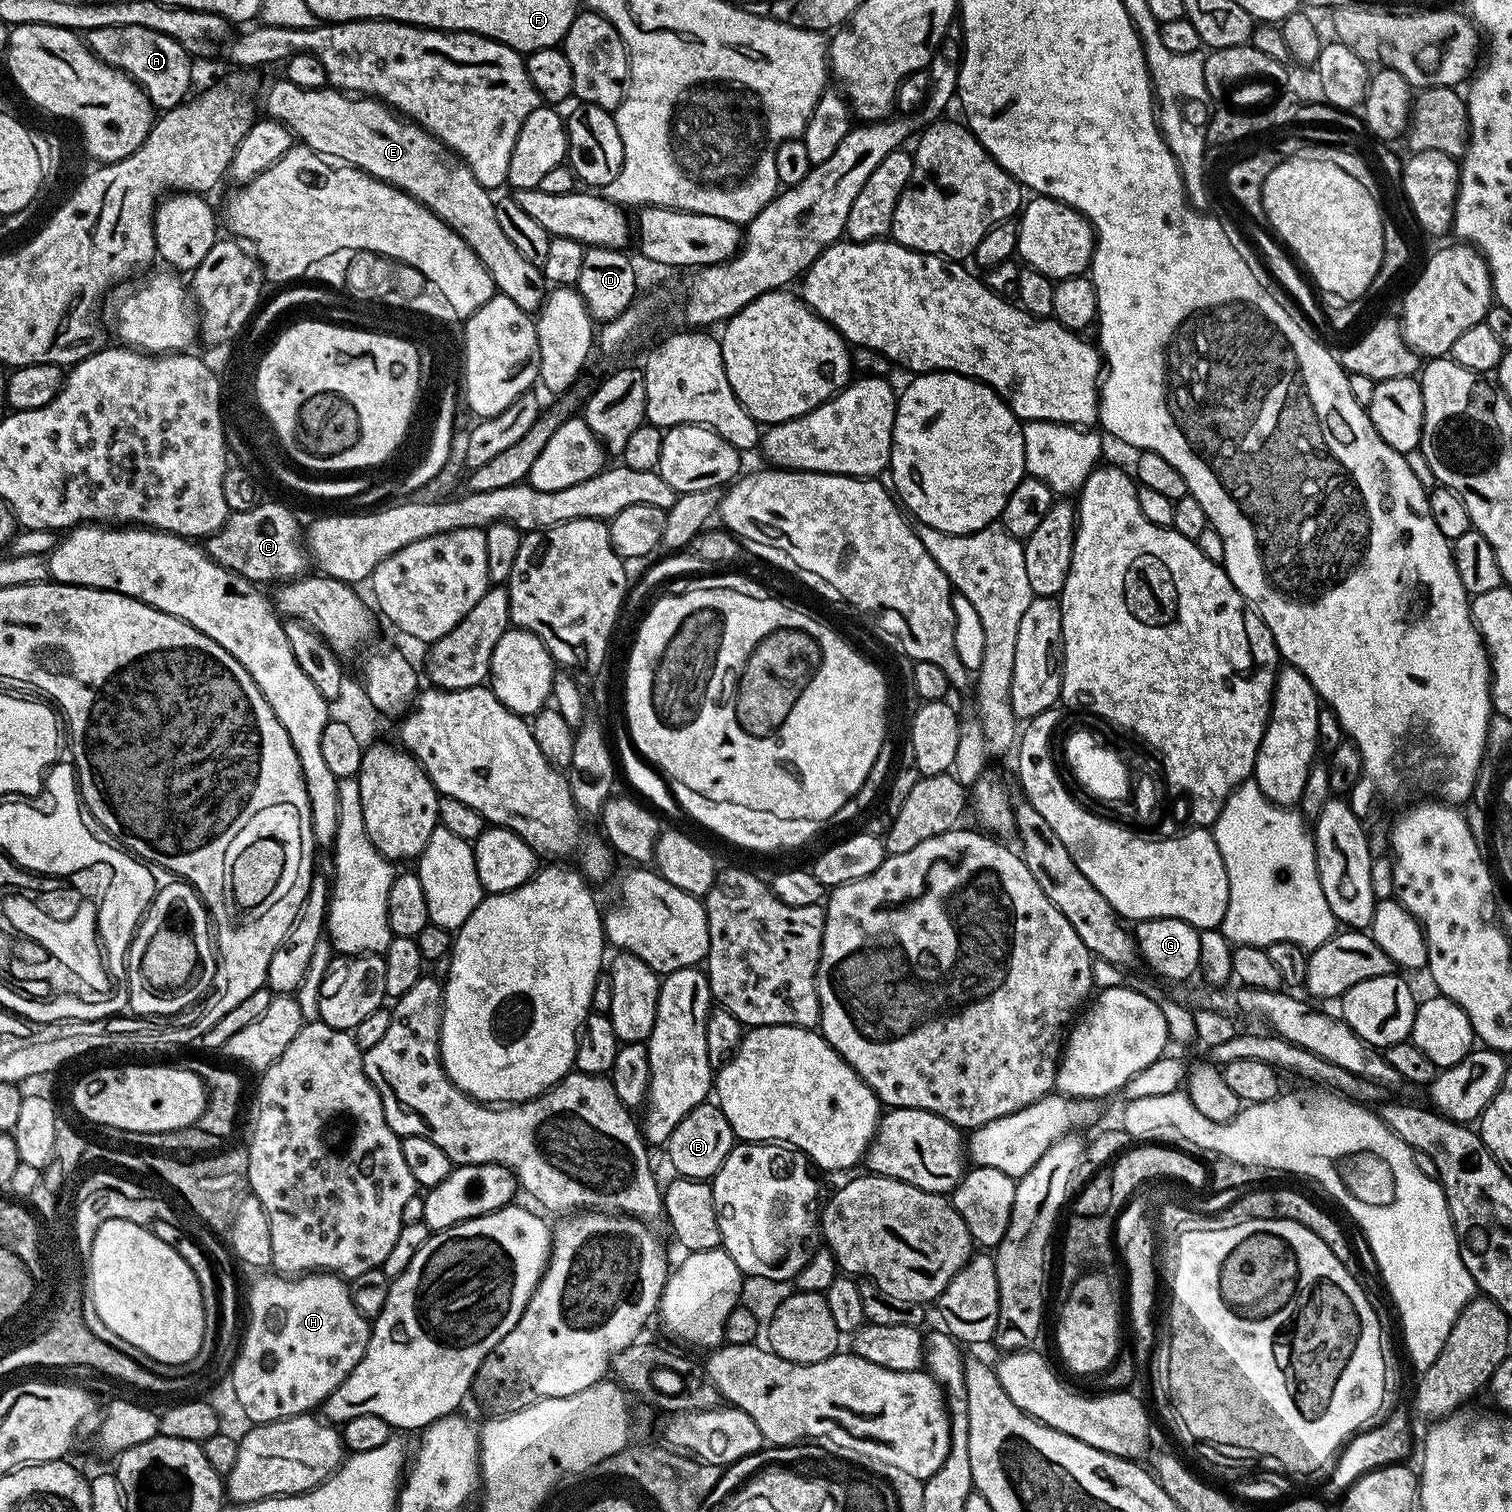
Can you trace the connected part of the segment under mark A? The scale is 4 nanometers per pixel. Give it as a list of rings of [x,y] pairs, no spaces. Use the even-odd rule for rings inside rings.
[[[102,26],[102,30],[86,33],[86,43],[102,62],[132,77],[150,98],[153,109],[167,110],[183,104],[193,91],[193,57],[177,40],[158,34],[158,30],[148,30],[146,26]]]

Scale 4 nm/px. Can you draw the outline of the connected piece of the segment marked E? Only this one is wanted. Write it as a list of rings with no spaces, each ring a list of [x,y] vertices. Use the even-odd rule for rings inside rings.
[[[277,78],[268,88],[268,97],[263,97],[262,104],[268,107],[267,115],[273,120],[282,120],[284,125],[292,131],[293,137],[301,145],[319,152],[325,158],[336,162],[343,162],[353,168],[360,168],[374,178],[385,180],[395,188],[403,188],[419,204],[425,204],[442,222],[449,224],[452,229],[478,254],[482,266],[496,283],[496,292],[510,298],[522,306],[522,310],[529,314],[540,311],[546,295],[546,281],[541,265],[529,262],[524,255],[506,238],[502,226],[498,226],[496,213],[496,200],[493,193],[480,185],[478,178],[474,178],[472,169],[442,143],[437,136],[431,136],[421,124],[405,118],[401,113],[391,109],[382,100],[371,96],[349,94],[339,91],[331,86],[318,90],[306,90],[302,86],[294,86],[294,82]]]

